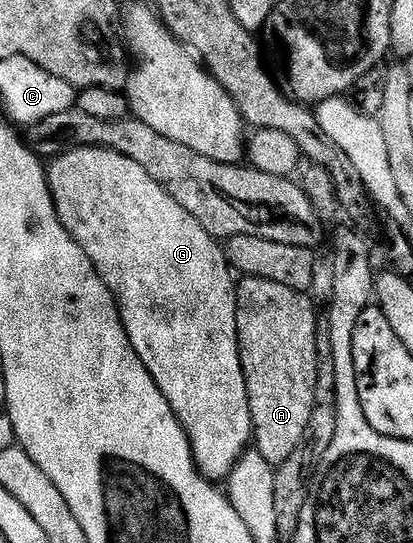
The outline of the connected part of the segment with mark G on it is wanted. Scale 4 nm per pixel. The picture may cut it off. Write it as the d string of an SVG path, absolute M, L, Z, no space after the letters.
M82 147L54 156L47 167L47 184L51 190L53 205L57 209L57 217L61 225L65 225L67 232L77 241L77 245L85 252L87 260L93 265L93 269L99 274L103 284L107 286L119 309L119 319L127 331L137 357L141 357L157 389L161 389L165 401L169 401L177 421L183 426L197 469L209 480L226 480L231 470L235 468L235 462L243 456L244 451L248 450L253 439L253 428L249 413L249 395L245 389L245 373L239 352L233 279L231 283L233 272L231 266L227 264L227 252L221 246L220 240L211 236L201 225L201 221L193 217L193 213L185 213L185 209L181 209L181 205L177 205L177 201L173 201L173 197L169 197L169 193L165 193L165 189L161 189L161 185L157 185L157 181L153 181L153 177L149 177L149 173L141 169L141 165L137 165L137 161L129 161L129 157L121 157L121 153L113 153L100 147Z

